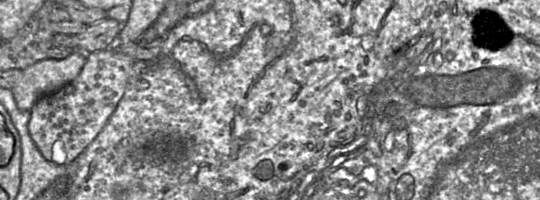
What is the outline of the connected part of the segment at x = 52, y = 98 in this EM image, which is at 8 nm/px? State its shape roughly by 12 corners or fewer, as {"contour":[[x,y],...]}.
{"contour":[[86,54],[79,75],[31,109],[30,136],[75,160],[123,98],[136,62]]}

